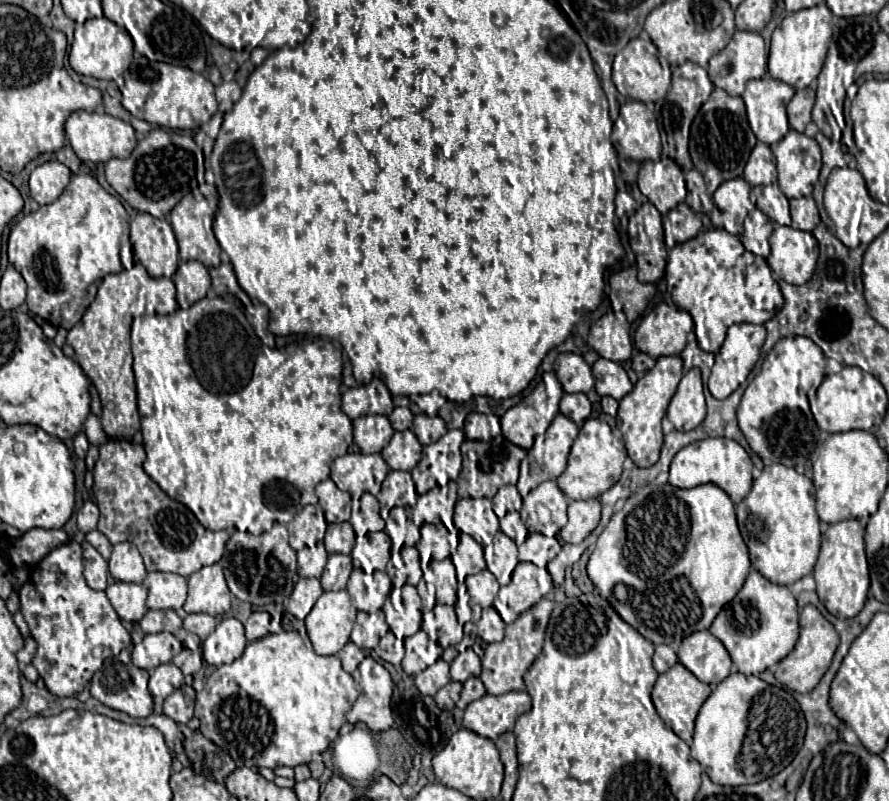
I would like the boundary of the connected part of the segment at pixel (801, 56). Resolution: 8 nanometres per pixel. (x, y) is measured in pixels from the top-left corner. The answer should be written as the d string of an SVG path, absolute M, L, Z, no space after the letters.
M826 3L790 13L772 33L768 57L770 75L778 81L788 83L794 89L810 87L822 71L822 61L826 59L826 49L832 41L832 18L832 11Z

